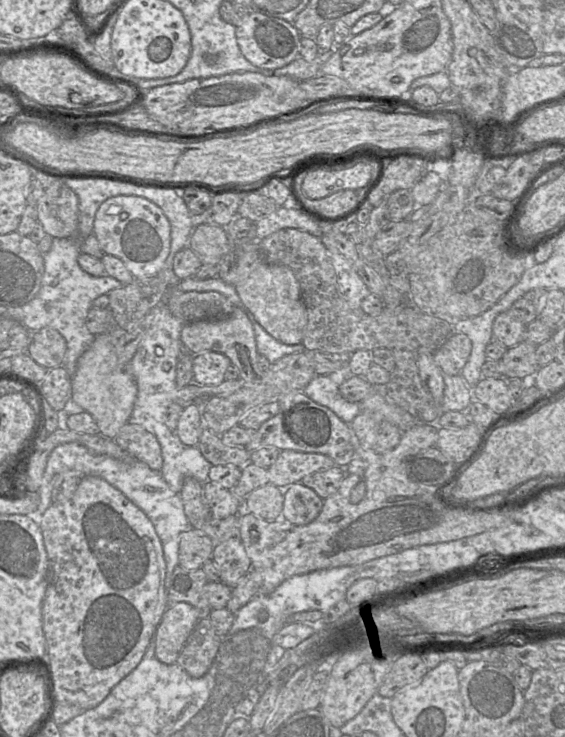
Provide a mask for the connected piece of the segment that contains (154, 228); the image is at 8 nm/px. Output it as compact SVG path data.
M118 195L105 200L98 208L93 225L104 254L119 258L135 279L157 275L170 253L170 223L163 211L150 200L134 195Z

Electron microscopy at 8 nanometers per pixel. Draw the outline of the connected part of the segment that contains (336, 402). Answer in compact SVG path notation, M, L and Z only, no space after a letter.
M349 356L343 357L342 367L327 375L315 375L302 392L315 403L334 412L342 421L350 424L360 413L360 405L342 397L339 386L352 374L349 370Z

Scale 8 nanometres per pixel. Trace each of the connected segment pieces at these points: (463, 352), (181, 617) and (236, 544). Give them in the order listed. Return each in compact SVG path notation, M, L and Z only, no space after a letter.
M452 333L434 353L434 361L443 374L460 375L472 350L470 338L463 333Z
M185 602L165 610L154 635L155 655L161 663L176 662L198 620L196 610Z
M231 538L216 544L212 552L212 560L216 565L220 581L230 588L236 586L252 568L240 538Z

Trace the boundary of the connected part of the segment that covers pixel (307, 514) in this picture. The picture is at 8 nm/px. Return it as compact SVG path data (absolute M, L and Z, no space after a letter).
M293 483L284 493L282 518L294 525L307 525L320 513L323 499L309 487Z

